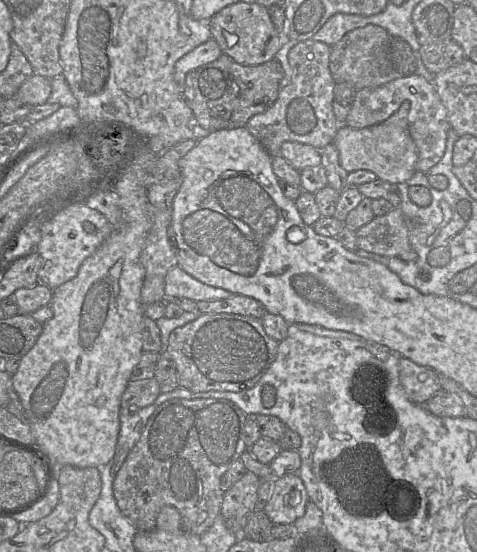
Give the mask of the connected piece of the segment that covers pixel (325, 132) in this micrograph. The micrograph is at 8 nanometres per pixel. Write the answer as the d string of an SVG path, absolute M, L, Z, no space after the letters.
M313 39L297 42L289 51L292 69L289 85L280 90L275 103L264 113L253 116L246 128L261 143L271 157L282 157L284 142L299 142L321 150L333 143L339 126L334 111L335 82L330 72L331 46Z

